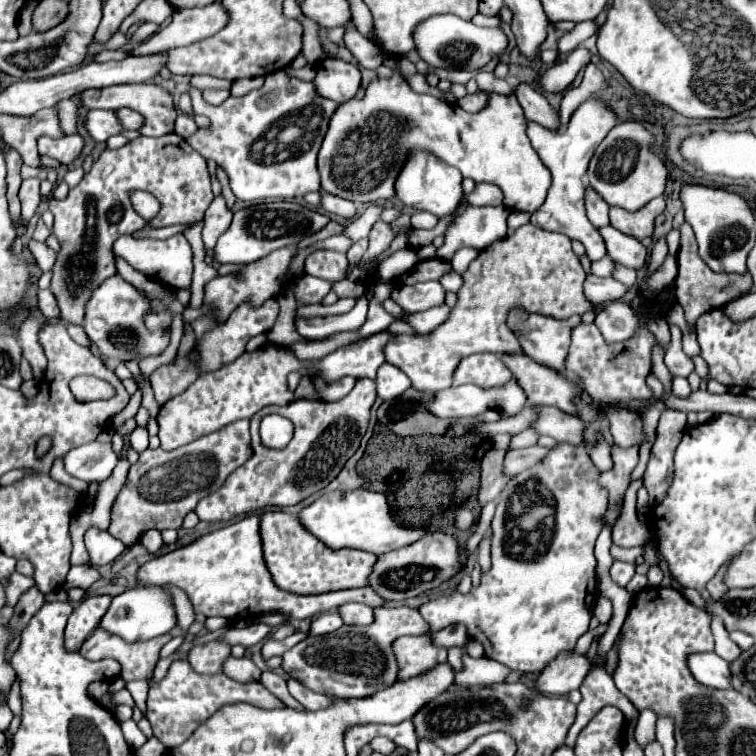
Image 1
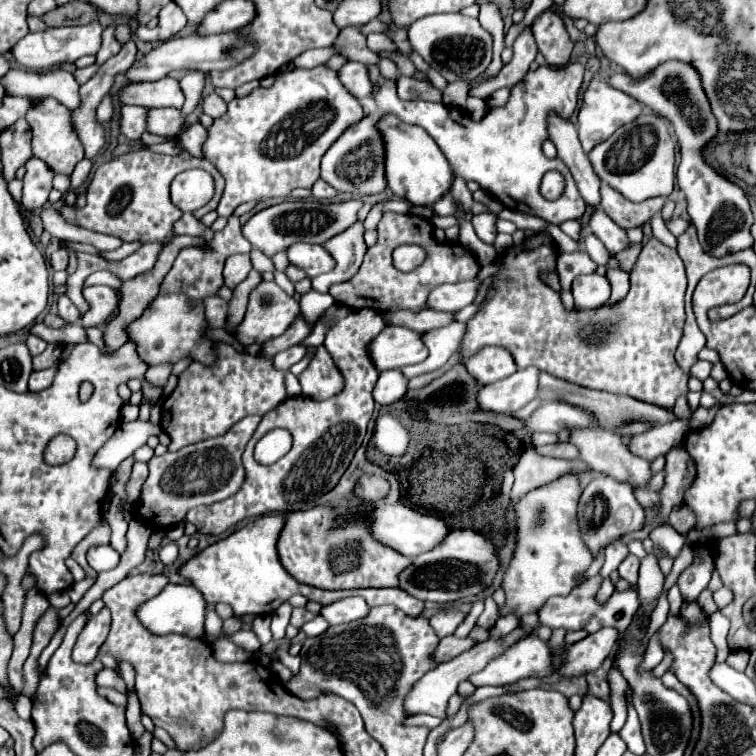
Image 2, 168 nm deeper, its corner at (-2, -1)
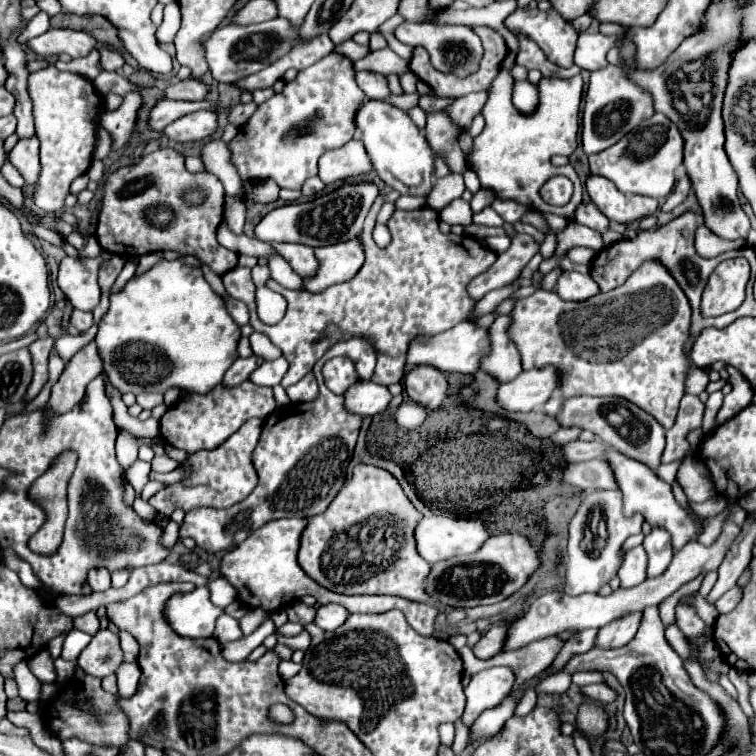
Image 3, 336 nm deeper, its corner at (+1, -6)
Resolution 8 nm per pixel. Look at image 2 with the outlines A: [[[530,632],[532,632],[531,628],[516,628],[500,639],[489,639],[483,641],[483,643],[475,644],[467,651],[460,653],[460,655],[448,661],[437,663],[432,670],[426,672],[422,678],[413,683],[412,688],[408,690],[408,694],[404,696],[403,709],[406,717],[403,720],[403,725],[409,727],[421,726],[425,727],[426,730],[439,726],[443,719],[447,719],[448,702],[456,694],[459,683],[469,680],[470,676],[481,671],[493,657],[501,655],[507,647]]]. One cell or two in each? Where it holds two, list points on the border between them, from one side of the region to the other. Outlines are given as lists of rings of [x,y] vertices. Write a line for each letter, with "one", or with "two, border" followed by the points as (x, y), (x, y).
A: two, border (406, 716), (424, 712), (439, 716), (442, 719)

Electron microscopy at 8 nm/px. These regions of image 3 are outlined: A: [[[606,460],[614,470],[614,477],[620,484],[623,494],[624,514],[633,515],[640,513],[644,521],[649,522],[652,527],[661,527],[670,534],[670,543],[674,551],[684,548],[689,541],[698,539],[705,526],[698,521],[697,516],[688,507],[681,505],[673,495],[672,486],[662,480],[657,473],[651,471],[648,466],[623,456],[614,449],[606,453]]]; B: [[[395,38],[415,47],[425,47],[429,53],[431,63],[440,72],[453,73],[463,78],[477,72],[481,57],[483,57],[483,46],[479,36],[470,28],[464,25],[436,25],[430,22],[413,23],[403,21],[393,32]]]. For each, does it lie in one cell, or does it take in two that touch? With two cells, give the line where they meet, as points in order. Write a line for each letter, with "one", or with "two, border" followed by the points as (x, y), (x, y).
A: one
B: one

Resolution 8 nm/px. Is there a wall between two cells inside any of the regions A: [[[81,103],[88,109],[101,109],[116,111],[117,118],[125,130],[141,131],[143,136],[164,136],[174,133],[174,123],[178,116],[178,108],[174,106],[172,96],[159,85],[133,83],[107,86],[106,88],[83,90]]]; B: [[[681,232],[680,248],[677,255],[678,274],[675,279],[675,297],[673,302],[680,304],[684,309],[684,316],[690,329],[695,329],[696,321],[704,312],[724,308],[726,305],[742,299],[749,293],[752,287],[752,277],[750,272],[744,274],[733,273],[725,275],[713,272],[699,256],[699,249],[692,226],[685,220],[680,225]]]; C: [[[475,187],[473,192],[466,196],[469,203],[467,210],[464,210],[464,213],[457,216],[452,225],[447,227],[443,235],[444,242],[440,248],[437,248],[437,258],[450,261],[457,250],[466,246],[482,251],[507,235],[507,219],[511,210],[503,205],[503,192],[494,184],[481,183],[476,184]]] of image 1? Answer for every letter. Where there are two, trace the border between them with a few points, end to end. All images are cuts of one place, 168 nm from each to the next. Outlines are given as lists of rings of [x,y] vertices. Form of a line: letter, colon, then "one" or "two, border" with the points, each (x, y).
A: two, border (116, 111), (120, 107), (135, 109), (144, 118), (141, 130)
B: one
C: two, border (469, 205), (486, 205), (502, 205)

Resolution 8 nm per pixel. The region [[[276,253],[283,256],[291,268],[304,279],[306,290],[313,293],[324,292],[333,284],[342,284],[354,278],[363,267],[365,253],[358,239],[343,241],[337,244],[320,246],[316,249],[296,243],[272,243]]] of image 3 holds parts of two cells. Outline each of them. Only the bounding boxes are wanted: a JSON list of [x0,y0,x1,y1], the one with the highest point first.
[[304,239,365,293],[272,243,318,279]]

